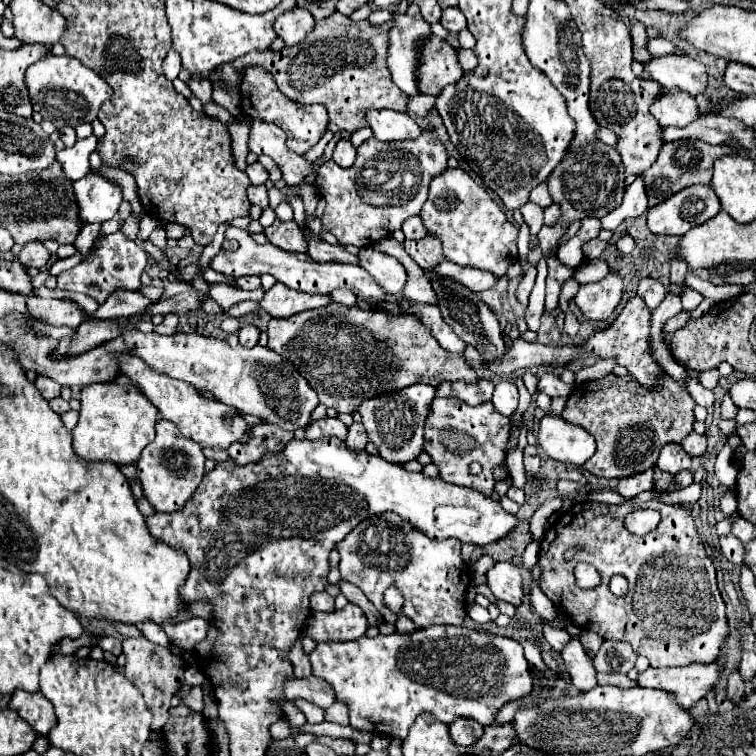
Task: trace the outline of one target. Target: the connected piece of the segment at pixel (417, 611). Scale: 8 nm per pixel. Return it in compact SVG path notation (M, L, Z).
M383 513L361 521L357 529L337 545L337 549L341 553L341 579L357 585L383 615L385 623L395 623L399 617L383 603L383 593L389 587L397 587L401 591L405 599L401 613L419 629L431 625L461 625L467 617L465 593L471 585L471 577L461 559L459 539L429 539L401 517Z

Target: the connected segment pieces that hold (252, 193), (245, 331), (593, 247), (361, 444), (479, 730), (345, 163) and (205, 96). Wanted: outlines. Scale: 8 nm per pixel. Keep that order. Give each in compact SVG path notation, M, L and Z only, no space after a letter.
M251 185L247 189L247 197L251 203L259 205L259 207L269 207L269 197L267 197L267 187L265 185Z
M245 325L239 329L239 343L245 347L253 347L257 345L259 339L259 329L255 325Z
M593 239L591 243L585 243L583 245L583 253L585 253L585 257L587 259L591 259L591 257L599 257L601 253L603 253L603 249L607 247L607 243L605 241L599 241L599 239Z
M353 423L349 427L349 435L345 439L347 447L353 449L353 451L365 451L365 445L367 445L367 433L365 433L365 427L361 423Z
M457 717L451 725L449 725L449 733L451 739L457 745L473 745L481 735L483 735L483 725L473 721L473 719L465 719L465 717Z
M341 139L335 147L335 153L333 153L333 161L341 167L351 167L353 165L353 159L355 159L355 147L351 145L351 141L347 139Z
M191 79L189 81L189 87L193 91L193 95L205 105L205 103L211 103L213 97L211 97L211 83L209 79Z

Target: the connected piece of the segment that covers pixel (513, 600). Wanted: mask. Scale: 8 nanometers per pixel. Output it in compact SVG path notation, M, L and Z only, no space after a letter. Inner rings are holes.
M497 561L487 571L487 585L491 593L511 605L519 605L523 597L521 569L509 561Z

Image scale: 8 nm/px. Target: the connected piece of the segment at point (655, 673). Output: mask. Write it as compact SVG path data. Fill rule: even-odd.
M691 663L685 667L665 667L653 669L649 667L637 679L641 687L665 689L673 693L683 707L695 705L709 691L715 689L715 683L723 675L723 663Z

